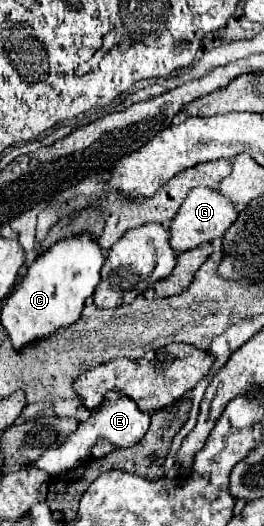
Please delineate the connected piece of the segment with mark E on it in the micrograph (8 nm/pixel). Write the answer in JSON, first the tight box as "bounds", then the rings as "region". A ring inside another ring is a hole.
{"bounds":[36,388,150,476],"region":[[[116,388],[106,392],[104,396],[104,404],[100,404],[100,408],[90,410],[90,416],[86,420],[82,420],[78,424],[78,428],[66,436],[66,440],[56,448],[56,450],[46,450],[36,464],[40,464],[42,470],[46,470],[50,476],[60,476],[66,470],[72,470],[84,462],[88,462],[92,458],[92,448],[100,442],[100,440],[108,440],[110,444],[114,444],[116,448],[124,448],[124,446],[134,446],[148,430],[150,426],[150,414],[142,414],[140,408],[136,406],[136,402],[126,396],[124,392],[118,392]]]}

